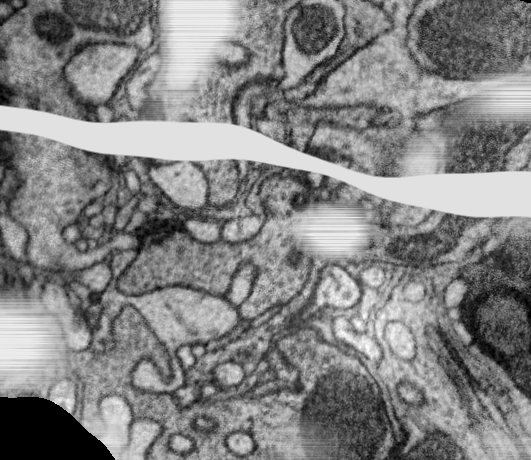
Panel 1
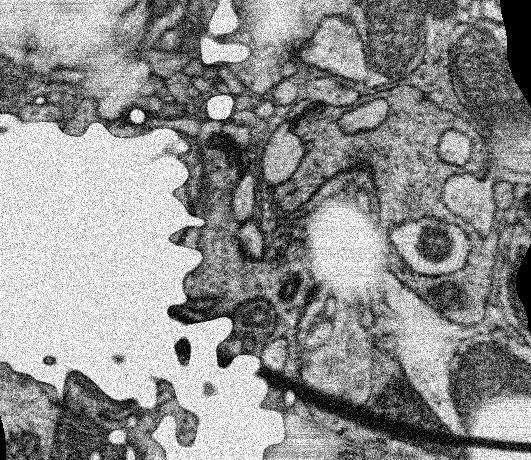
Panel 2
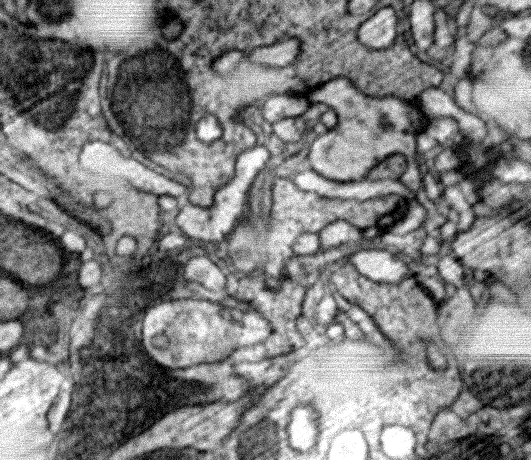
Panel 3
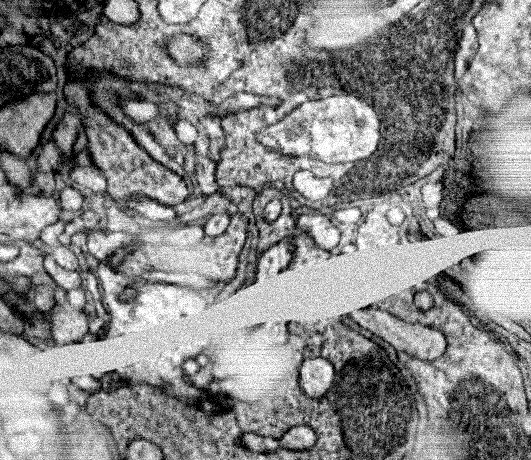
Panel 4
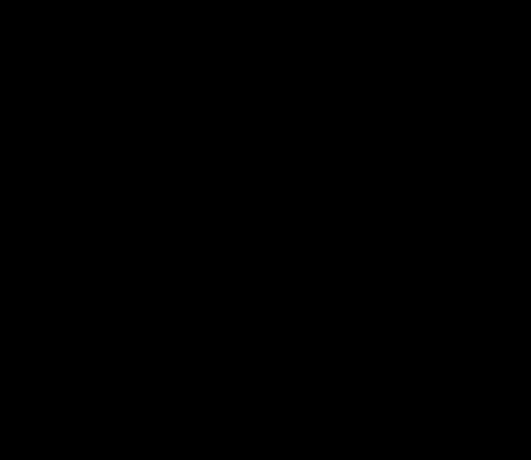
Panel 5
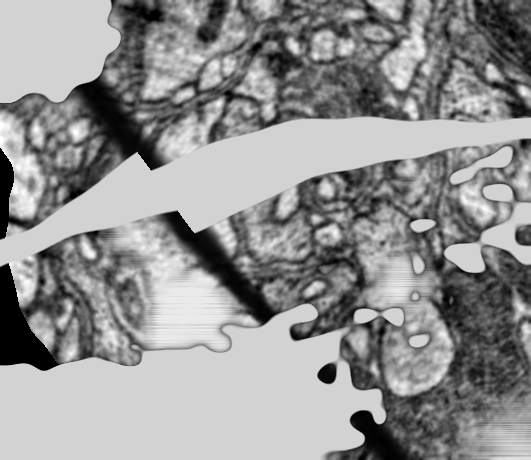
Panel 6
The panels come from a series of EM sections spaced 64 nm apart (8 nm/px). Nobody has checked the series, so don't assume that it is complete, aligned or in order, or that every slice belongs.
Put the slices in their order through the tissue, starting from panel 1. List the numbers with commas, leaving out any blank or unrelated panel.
1, 2, 3, 4, 6

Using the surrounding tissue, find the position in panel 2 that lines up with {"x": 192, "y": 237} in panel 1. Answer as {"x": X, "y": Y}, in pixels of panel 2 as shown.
{"x": 236, "y": 182}

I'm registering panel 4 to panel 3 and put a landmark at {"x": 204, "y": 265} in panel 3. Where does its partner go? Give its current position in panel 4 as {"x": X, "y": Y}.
{"x": 313, "y": 194}

